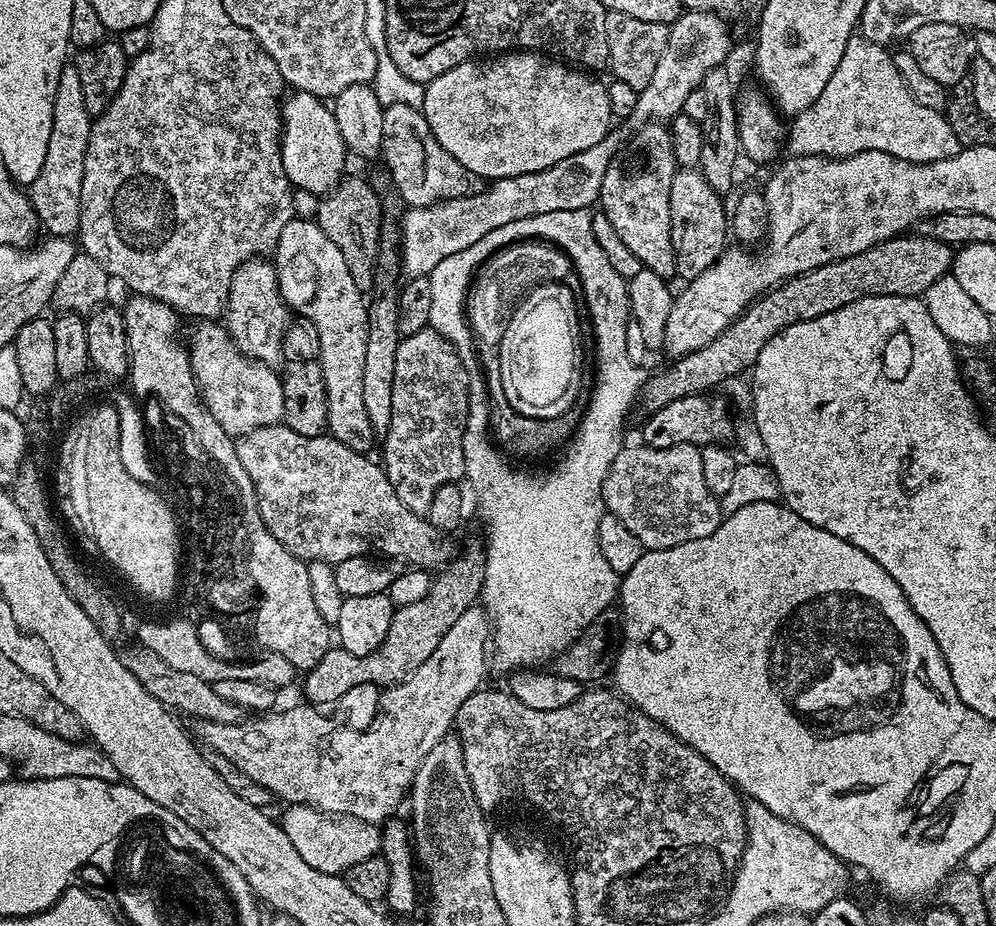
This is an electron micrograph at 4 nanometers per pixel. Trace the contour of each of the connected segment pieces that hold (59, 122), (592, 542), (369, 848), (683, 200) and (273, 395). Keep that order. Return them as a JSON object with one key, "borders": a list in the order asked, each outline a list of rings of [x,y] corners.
{"borders":[[[[66,66],[62,70],[62,78],[58,78],[58,91],[54,93],[54,118],[50,122],[50,142],[46,145],[46,162],[42,162],[42,170],[38,178],[27,189],[32,208],[40,220],[41,229],[48,236],[75,237],[80,231],[80,207],[82,206],[82,170],[86,162],[86,150],[90,142],[90,130],[93,117],[86,110],[86,98],[82,94],[82,82],[78,78],[78,70],[74,66]]],[[[589,209],[582,210],[554,210],[554,214],[534,214],[534,218],[518,218],[518,222],[506,222],[506,226],[498,226],[498,230],[490,230],[490,234],[486,234],[486,238],[478,238],[478,242],[474,242],[474,246],[466,246],[466,250],[458,250],[458,254],[450,254],[446,258],[442,258],[442,262],[438,262],[438,266],[434,266],[434,270],[428,273],[427,278],[430,282],[430,291],[434,303],[430,306],[430,322],[428,327],[434,329],[438,334],[442,334],[442,338],[446,338],[450,342],[452,349],[460,355],[461,360],[468,362],[474,356],[474,337],[472,330],[468,326],[468,318],[466,315],[466,301],[468,299],[468,286],[472,282],[473,275],[477,268],[484,263],[488,257],[493,256],[499,248],[505,248],[508,244],[515,244],[517,240],[537,239],[541,242],[547,242],[560,251],[568,255],[568,260],[572,263],[572,267],[576,270],[576,277],[580,280],[580,291],[584,298],[584,306],[586,309],[587,319],[592,319],[592,336],[596,339],[596,385],[591,385],[590,395],[588,398],[588,406],[584,409],[584,417],[580,420],[580,425],[576,427],[576,431],[572,433],[571,440],[568,441],[563,449],[564,457],[557,462],[553,468],[548,468],[545,472],[523,472],[520,468],[512,468],[512,464],[508,460],[504,460],[505,453],[495,448],[491,444],[490,425],[488,422],[488,394],[487,391],[473,391],[468,402],[468,419],[464,426],[464,437],[462,438],[462,450],[464,451],[464,475],[465,481],[472,483],[472,492],[476,495],[476,508],[480,511],[480,520],[488,527],[488,548],[483,549],[484,553],[484,592],[500,592],[500,596],[485,595],[482,600],[482,607],[488,614],[490,621],[490,664],[497,668],[500,672],[511,674],[517,670],[523,669],[525,666],[540,666],[543,660],[548,662],[555,661],[559,652],[565,652],[578,638],[578,634],[582,634],[586,630],[586,626],[590,622],[594,622],[603,611],[611,609],[614,601],[618,596],[621,577],[614,570],[610,570],[610,565],[606,563],[606,558],[602,558],[602,550],[598,546],[598,522],[606,514],[604,507],[604,495],[602,494],[602,486],[606,482],[606,474],[610,470],[610,466],[614,462],[614,458],[619,454],[624,440],[624,419],[628,416],[628,411],[632,408],[632,403],[637,403],[638,397],[641,395],[642,389],[646,383],[646,376],[643,376],[641,369],[630,362],[629,355],[626,354],[626,328],[630,321],[630,309],[628,307],[628,281],[622,278],[622,274],[618,274],[618,270],[614,270],[614,266],[610,266],[610,258],[606,258],[606,254],[602,250],[602,246],[598,246],[598,238],[594,238],[594,226],[592,225],[592,212]]],[[[293,804],[283,810],[282,827],[290,842],[294,842],[294,850],[302,854],[302,862],[314,866],[314,870],[322,870],[322,874],[338,876],[357,862],[380,855],[380,828],[377,825],[319,812],[305,804]]],[[[681,168],[670,182],[670,230],[674,246],[676,276],[687,282],[698,278],[726,250],[730,240],[730,212],[722,201],[721,193],[706,182],[704,175],[695,168]]],[[[200,322],[196,333],[190,340],[192,373],[204,405],[218,418],[222,430],[235,438],[247,432],[258,430],[262,426],[279,424],[284,418],[284,399],[282,398],[282,380],[271,367],[241,354],[228,336],[228,330],[220,322]]]]}

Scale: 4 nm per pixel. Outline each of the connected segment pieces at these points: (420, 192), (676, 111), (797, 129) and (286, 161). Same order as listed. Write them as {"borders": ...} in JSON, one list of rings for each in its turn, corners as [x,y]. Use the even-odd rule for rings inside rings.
{"borders":[[[[387,105],[382,114],[382,146],[384,164],[392,174],[395,191],[407,207],[425,208],[440,201],[467,196],[475,187],[475,179],[458,158],[446,154],[438,146],[438,138],[430,130],[423,111],[414,106]]],[[[681,11],[679,18],[668,29],[666,50],[662,50],[662,58],[654,69],[654,78],[650,78],[645,88],[639,89],[638,106],[634,114],[626,118],[629,129],[635,130],[653,122],[668,122],[683,113],[690,90],[698,88],[710,70],[721,67],[732,48],[732,36],[724,24],[727,23],[715,12]]],[[[853,34],[850,42],[846,42],[846,50],[842,50],[842,62],[838,62],[838,70],[834,70],[830,82],[826,82],[826,90],[822,90],[816,101],[791,121],[786,132],[787,151],[789,148],[792,156],[839,158],[866,150],[880,150],[894,158],[908,160],[911,164],[929,164],[958,154],[962,146],[947,115],[930,110],[930,106],[922,106],[922,102],[910,94],[892,58],[893,53],[885,45],[875,44],[864,36]]],[[[293,91],[283,97],[280,118],[280,157],[284,175],[288,177],[293,189],[310,190],[319,197],[331,192],[345,175],[346,157],[342,134],[338,134],[338,124],[331,107],[314,94]]]]}

